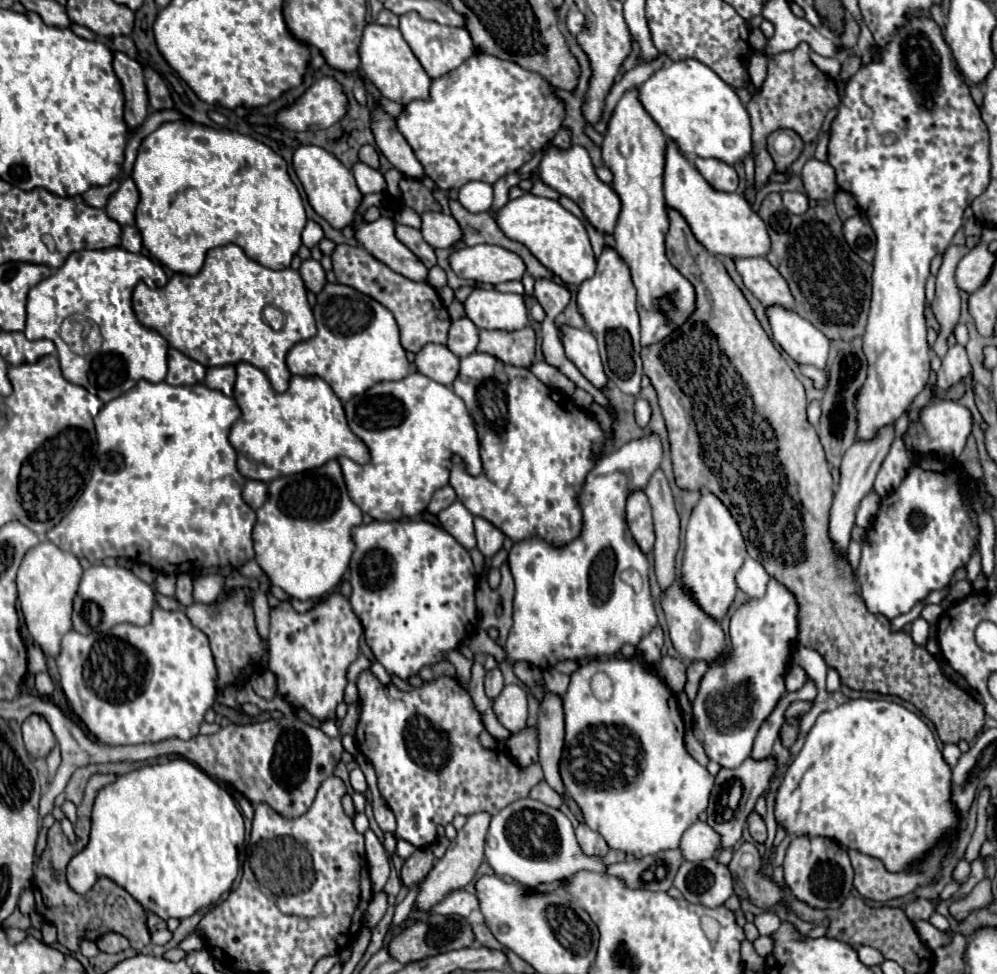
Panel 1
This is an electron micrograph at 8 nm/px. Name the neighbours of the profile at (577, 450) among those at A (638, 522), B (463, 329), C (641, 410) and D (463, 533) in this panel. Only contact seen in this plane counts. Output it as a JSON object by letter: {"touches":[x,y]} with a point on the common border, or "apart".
{"A":"apart","B":{"touches":[468,354]},"C":"apart","D":{"touches":[465,507]}}

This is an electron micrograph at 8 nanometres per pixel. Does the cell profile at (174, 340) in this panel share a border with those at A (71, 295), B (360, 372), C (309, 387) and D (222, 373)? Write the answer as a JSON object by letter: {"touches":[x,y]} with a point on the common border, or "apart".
{"A":{"touches":[135,313]},"B":{"touches":[300,342]},"C":{"touches":[266,376]},"D":{"touches":[220,366]}}

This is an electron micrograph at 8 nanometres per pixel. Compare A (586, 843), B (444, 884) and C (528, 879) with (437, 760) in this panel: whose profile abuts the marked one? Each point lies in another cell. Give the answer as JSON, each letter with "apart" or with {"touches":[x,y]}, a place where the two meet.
{"A":"apart","B":{"touches":[480,812]},"C":{"touches":[509,804]}}

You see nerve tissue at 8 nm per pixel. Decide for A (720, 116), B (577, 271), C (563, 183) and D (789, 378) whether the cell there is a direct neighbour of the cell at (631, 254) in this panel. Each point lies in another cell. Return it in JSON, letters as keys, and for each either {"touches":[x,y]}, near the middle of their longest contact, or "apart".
{"A":{"touches":[650,116]},"B":"apart","C":{"touches":[620,208]},"D":{"touches":[677,269]}}

